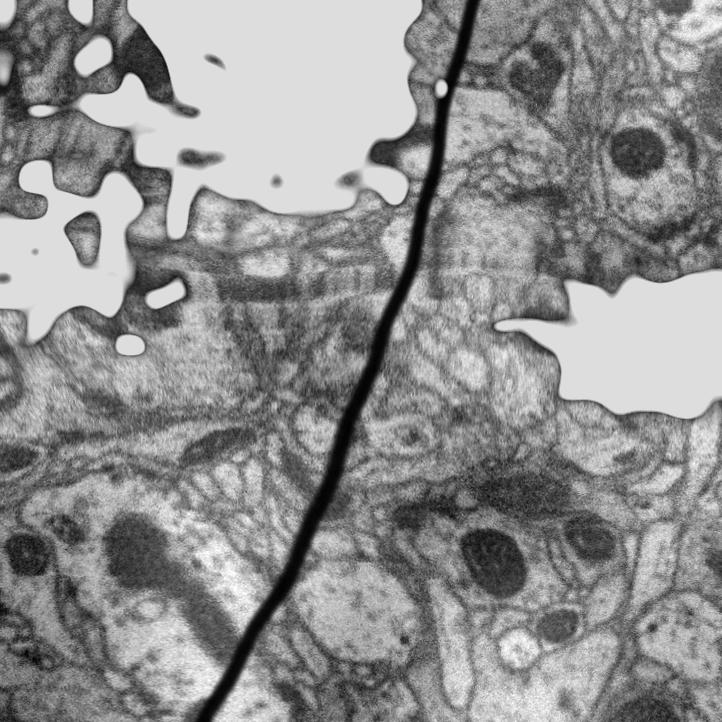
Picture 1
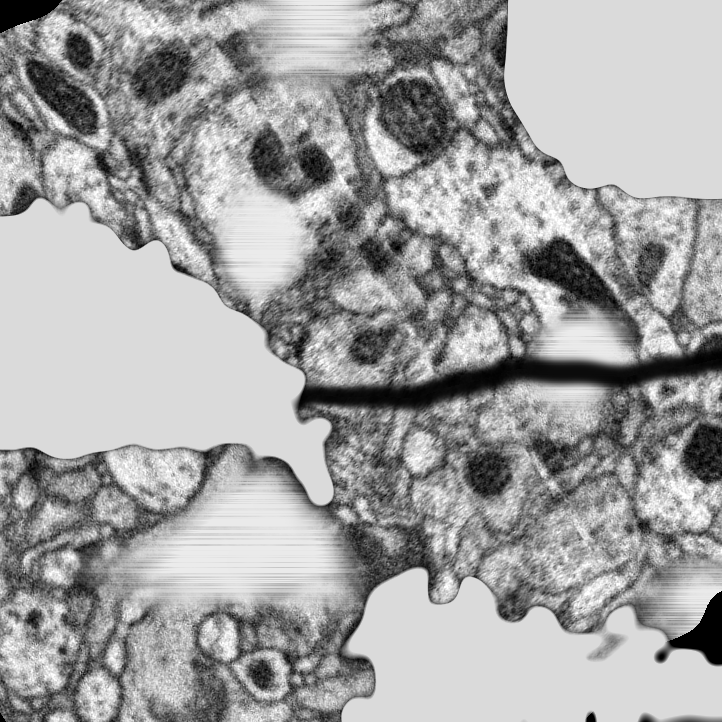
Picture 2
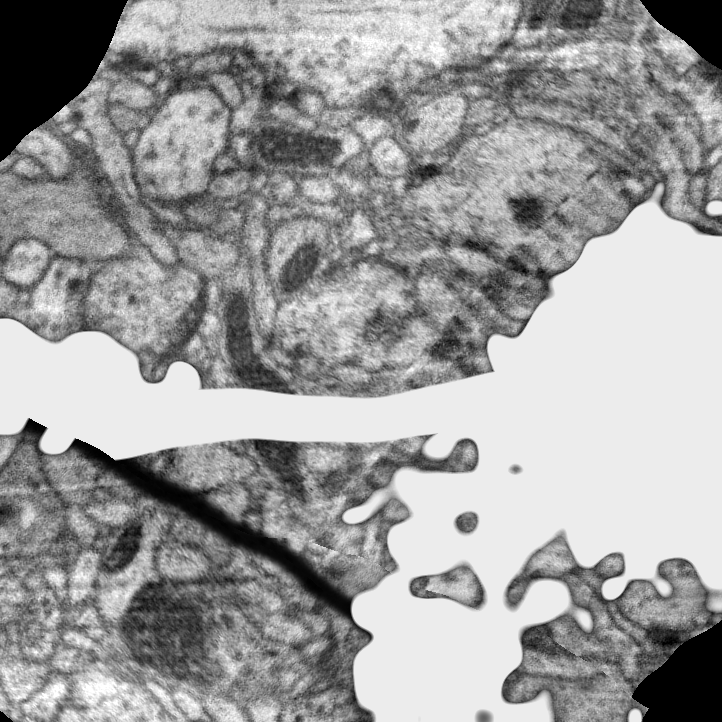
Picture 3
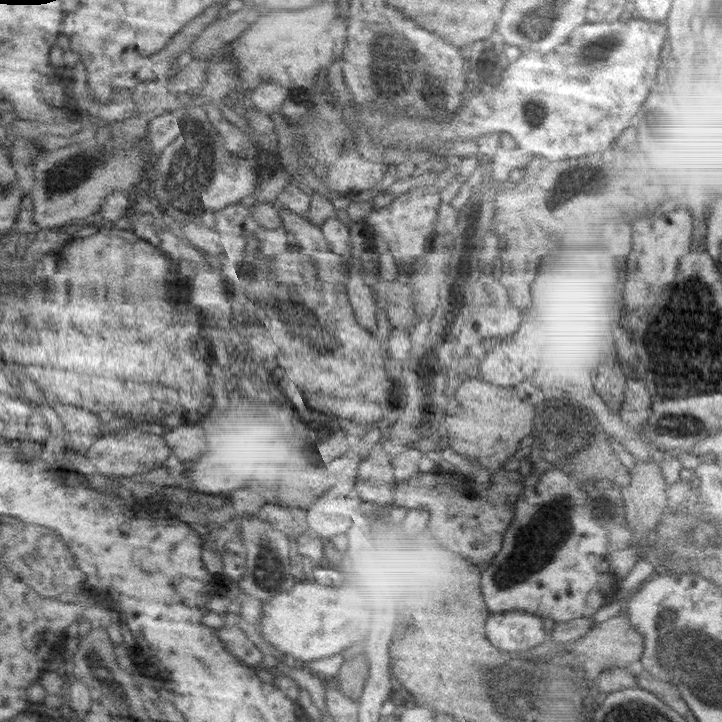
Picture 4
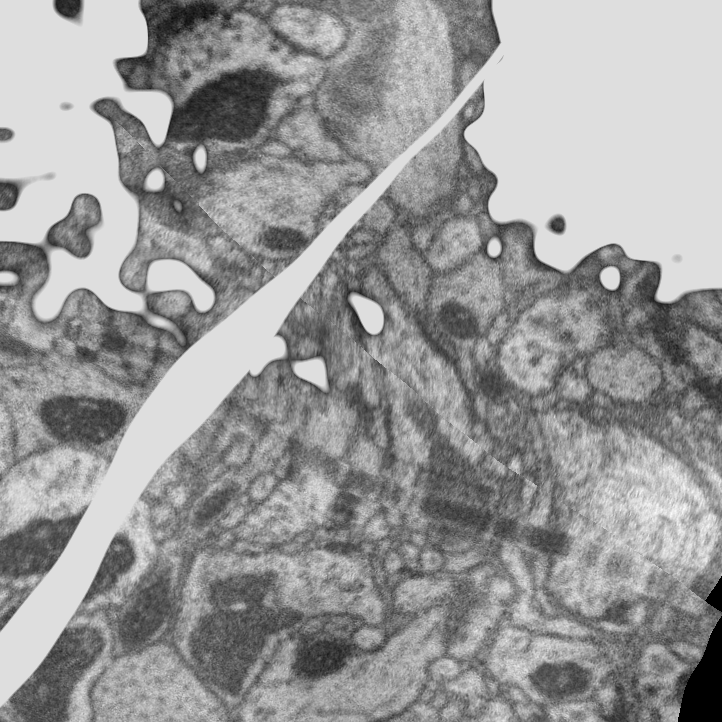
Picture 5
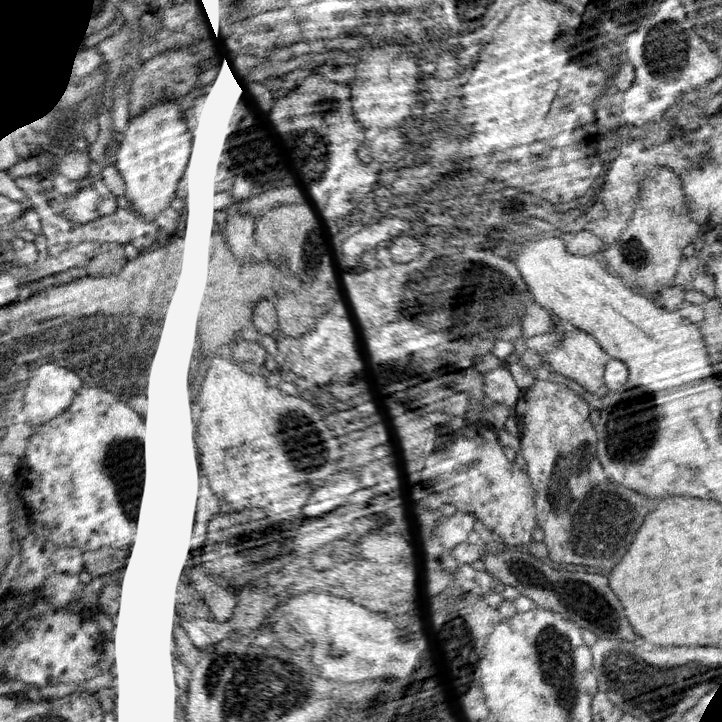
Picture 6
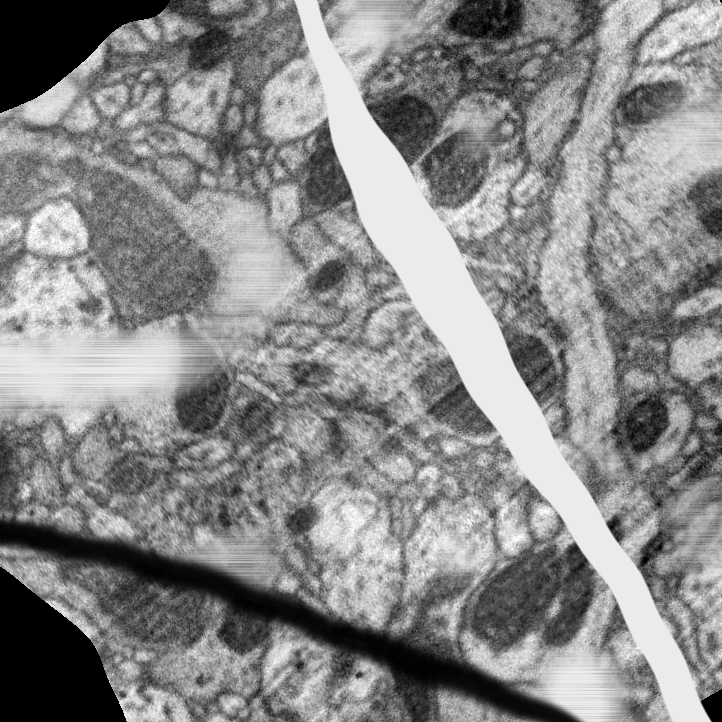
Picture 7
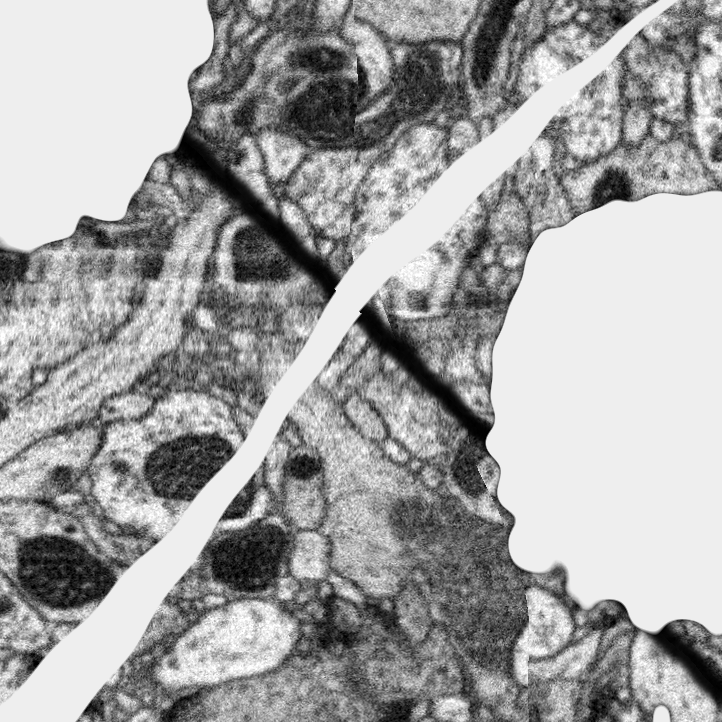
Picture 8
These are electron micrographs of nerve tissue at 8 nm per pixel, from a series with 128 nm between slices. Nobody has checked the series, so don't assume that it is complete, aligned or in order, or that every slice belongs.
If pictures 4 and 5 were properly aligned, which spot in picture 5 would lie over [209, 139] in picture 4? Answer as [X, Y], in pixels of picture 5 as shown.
[440, 630]

